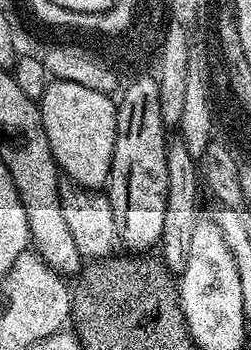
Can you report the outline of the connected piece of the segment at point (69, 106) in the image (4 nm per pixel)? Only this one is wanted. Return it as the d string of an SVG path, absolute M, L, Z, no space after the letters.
M51 80L40 102L42 126L59 170L85 189L101 190L110 180L118 110L113 96L80 87L75 81Z

